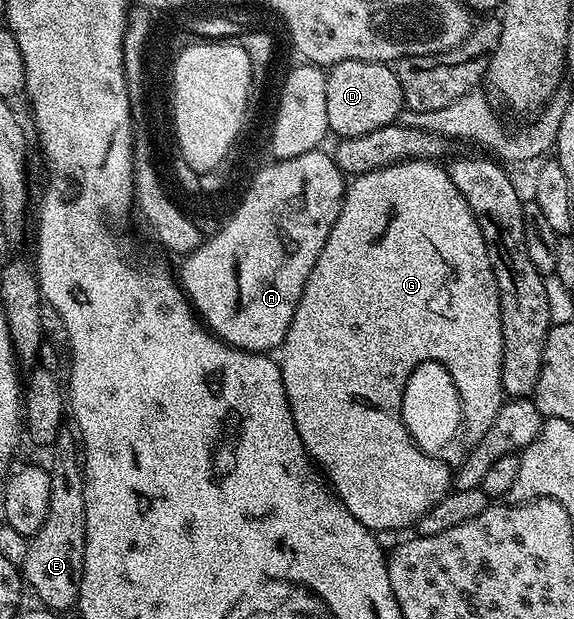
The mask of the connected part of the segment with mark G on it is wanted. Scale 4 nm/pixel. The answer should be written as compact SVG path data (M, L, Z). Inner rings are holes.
M406 160L403 164L391 164L355 177L347 185L340 213L330 230L330 238L326 238L326 246L322 246L322 254L318 254L318 262L314 262L310 278L306 278L306 286L294 310L290 330L286 330L286 338L278 352L278 363L282 382L286 386L286 398L290 402L292 417L304 443L304 449L312 457L317 469L326 477L332 491L340 497L346 510L350 510L350 514L354 514L354 518L358 518L362 526L371 528L375 533L382 530L400 532L404 528L411 529L416 521L422 518L422 514L426 514L426 510L430 510L430 506L434 506L436 500L442 499L454 484L453 469L448 469L435 455L421 450L403 424L400 407L403 404L403 390L411 372L427 360L441 363L449 371L460 395L463 431L468 431L469 441L475 442L482 438L482 434L486 434L486 430L490 430L494 418L498 418L498 410L506 403L502 386L503 349L500 295L494 270L490 266L490 254L486 250L482 230L466 198L458 194L458 186L454 186L454 182L448 176L447 167L430 160Z

